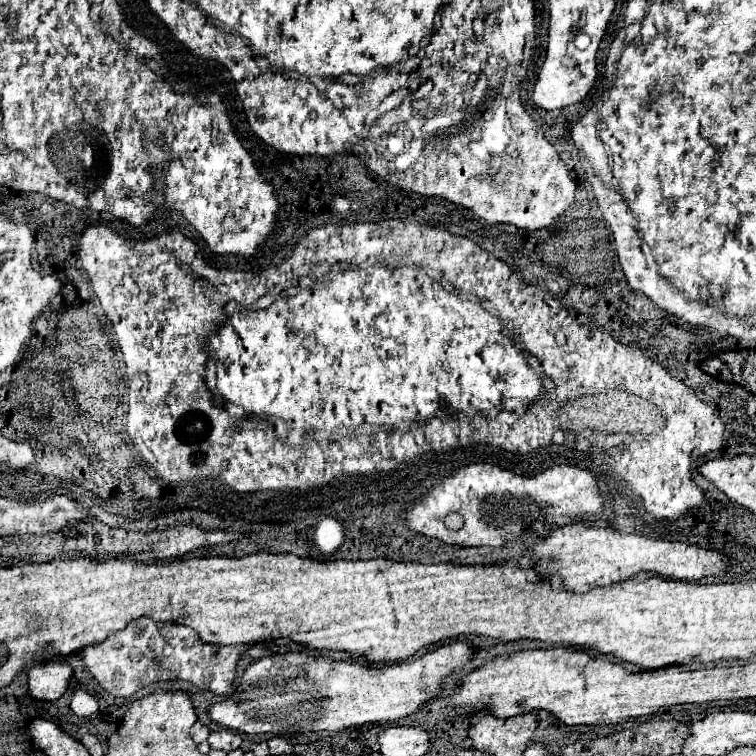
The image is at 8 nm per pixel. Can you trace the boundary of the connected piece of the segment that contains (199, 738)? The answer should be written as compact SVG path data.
M196 721L196 723L192 725L192 731L190 731L190 735L192 735L192 739L194 739L196 743L202 743L202 741L206 741L206 739L208 739L208 735L210 735L210 729L208 729L204 723Z

